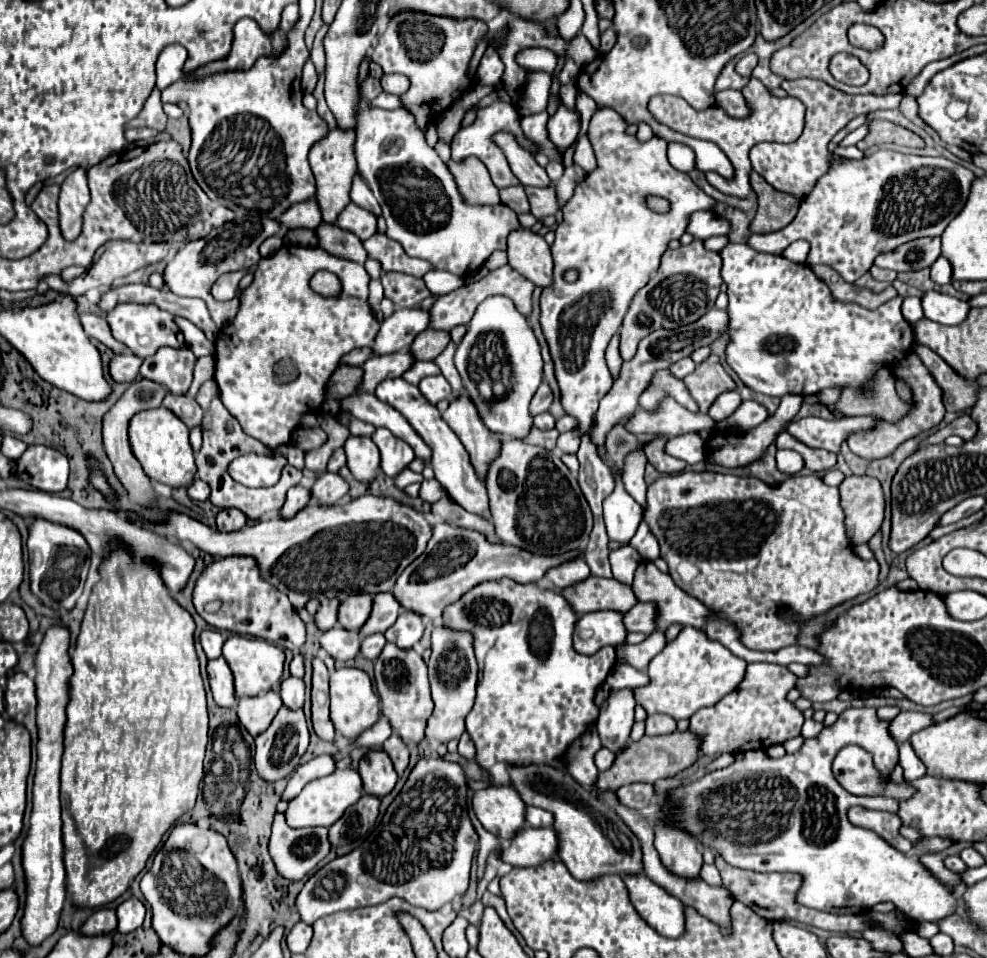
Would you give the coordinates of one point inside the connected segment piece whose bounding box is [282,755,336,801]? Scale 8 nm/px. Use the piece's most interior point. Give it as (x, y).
(324, 765)

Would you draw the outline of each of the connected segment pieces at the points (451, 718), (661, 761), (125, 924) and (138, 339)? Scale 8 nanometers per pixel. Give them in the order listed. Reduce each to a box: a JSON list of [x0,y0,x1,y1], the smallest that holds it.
[[426,627,478,743],[596,729,698,791],[116,899,144,933],[106,303,184,357]]

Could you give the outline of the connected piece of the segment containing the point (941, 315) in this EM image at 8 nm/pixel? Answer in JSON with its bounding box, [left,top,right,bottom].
[922,291,970,325]

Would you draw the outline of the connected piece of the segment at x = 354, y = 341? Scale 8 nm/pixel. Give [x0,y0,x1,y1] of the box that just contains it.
[214,245,380,487]

